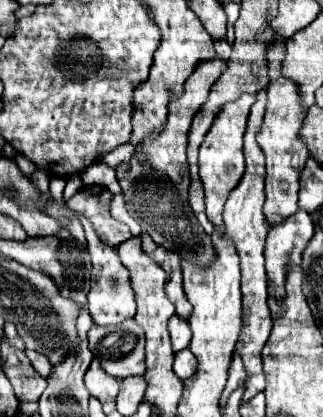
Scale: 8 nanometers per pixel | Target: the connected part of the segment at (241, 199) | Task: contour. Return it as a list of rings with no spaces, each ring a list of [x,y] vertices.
[[[262,89],[256,95],[256,103],[250,109],[250,117],[248,117],[248,127],[244,133],[244,155],[246,155],[246,171],[240,179],[240,183],[230,191],[228,201],[224,205],[224,225],[226,225],[226,233],[230,235],[230,239],[234,239],[238,257],[240,257],[240,271],[242,271],[242,335],[236,343],[238,353],[242,355],[248,379],[246,379],[246,391],[244,391],[244,401],[248,401],[250,397],[254,397],[258,391],[264,391],[266,383],[264,383],[264,373],[262,373],[262,359],[260,359],[260,351],[270,335],[270,327],[272,327],[272,319],[270,319],[270,309],[266,305],[266,269],[264,269],[264,243],[266,243],[266,235],[268,235],[268,225],[264,219],[264,179],[266,179],[266,165],[264,165],[264,155],[260,145],[256,143],[256,135],[260,131],[262,125],[262,117],[266,111],[266,89]]]

